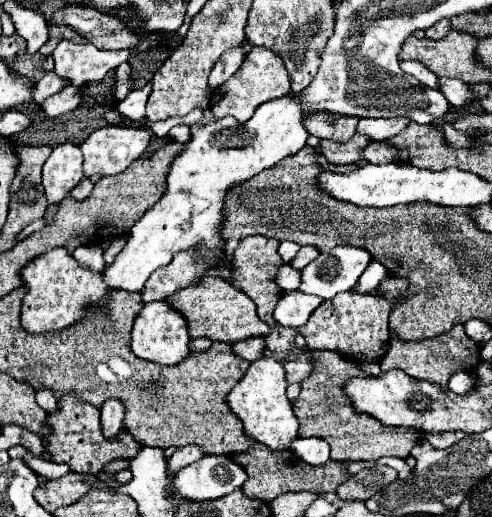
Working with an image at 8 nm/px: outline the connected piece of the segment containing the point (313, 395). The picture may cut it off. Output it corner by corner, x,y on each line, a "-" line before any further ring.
314,351
314,369
306,381
302,381
300,397
294,403
294,413
300,421
300,437
326,439
334,461
370,461
380,457
406,459
412,447
422,439
422,431
408,427
386,427
372,415
356,413
350,399
344,395
342,385
346,379
366,375
350,359
344,359
334,351

